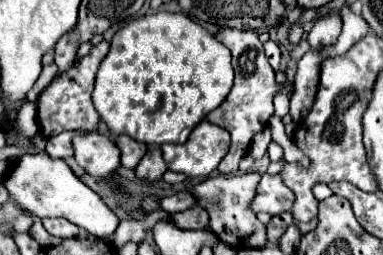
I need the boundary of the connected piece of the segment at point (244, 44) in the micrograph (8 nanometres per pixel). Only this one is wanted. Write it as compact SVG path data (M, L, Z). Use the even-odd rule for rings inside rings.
M221 28L217 32L217 40L223 42L233 56L233 70L235 70L235 84L229 96L223 100L219 108L215 108L207 120L229 130L231 134L231 150L219 164L221 174L235 174L239 160L249 152L251 140L257 132L267 128L269 118L273 116L273 96L281 90L281 84L275 80L275 70L269 66L267 56L263 52L263 42L255 30L235 30L235 28Z

